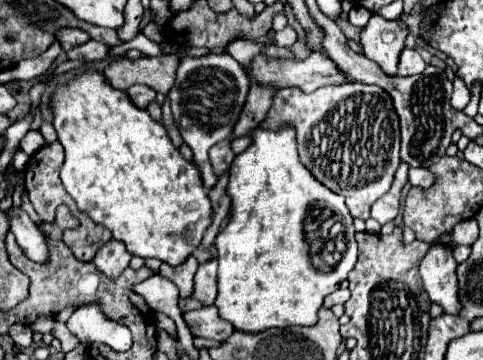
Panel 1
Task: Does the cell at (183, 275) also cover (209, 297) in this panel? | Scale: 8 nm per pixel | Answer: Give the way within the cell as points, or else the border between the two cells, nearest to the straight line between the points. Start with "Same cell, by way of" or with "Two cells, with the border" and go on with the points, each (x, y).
Two cells, with the border (192, 298), (194, 293), (194, 278), (198, 266), (200, 265), (201, 259)

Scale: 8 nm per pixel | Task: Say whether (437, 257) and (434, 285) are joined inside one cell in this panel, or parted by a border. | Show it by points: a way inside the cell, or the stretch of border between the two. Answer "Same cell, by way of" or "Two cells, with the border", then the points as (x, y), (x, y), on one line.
Same cell, by way of (439, 270)

